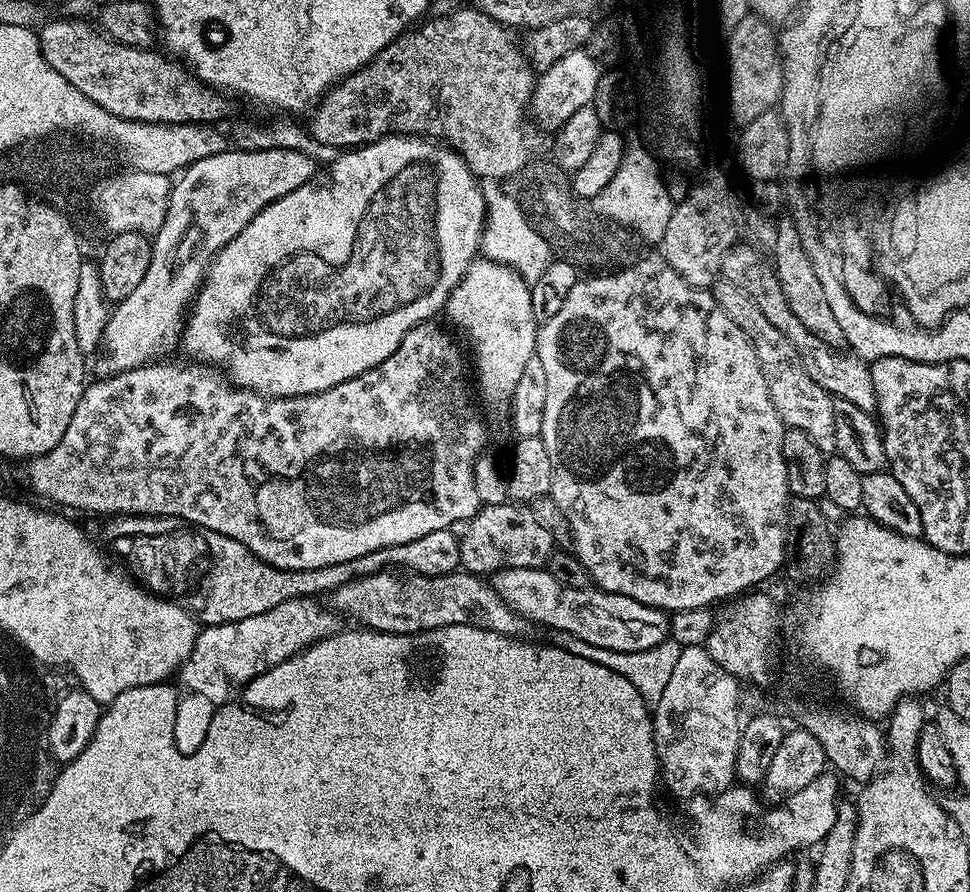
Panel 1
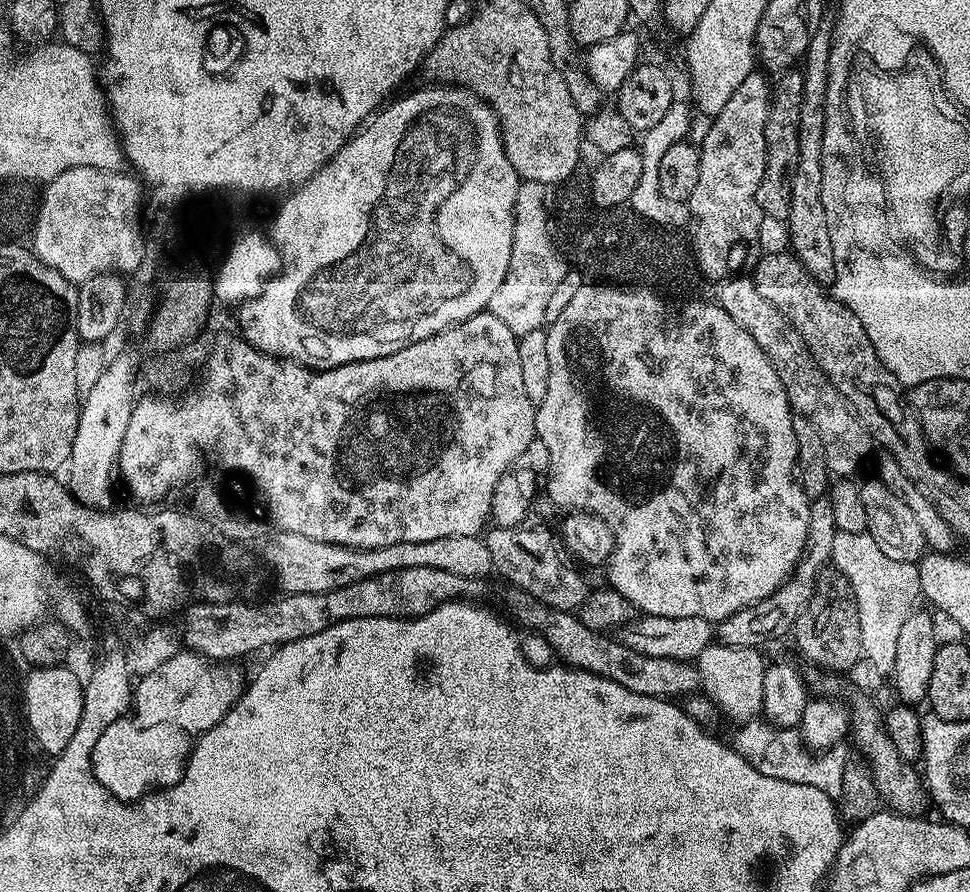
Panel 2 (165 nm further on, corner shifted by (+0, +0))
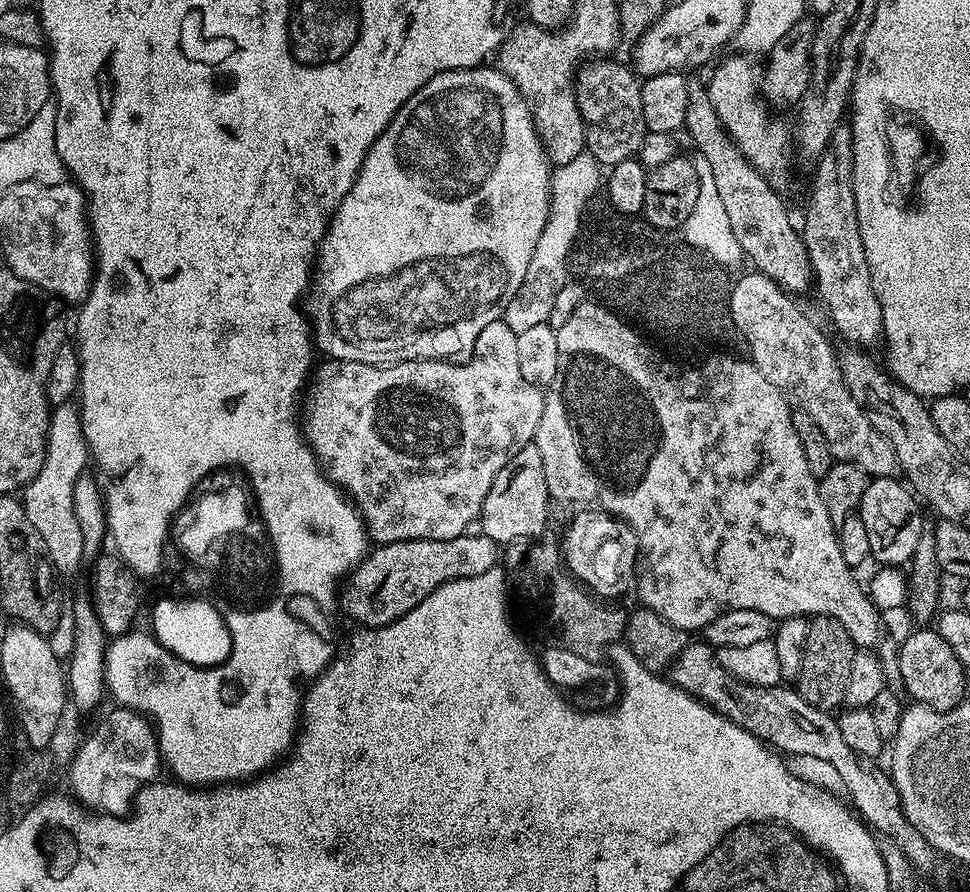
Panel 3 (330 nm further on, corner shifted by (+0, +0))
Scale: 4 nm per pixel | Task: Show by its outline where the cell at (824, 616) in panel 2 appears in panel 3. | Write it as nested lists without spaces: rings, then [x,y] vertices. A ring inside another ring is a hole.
[[[813,616],[808,620],[808,633],[802,648],[802,670],[794,687],[810,706],[832,714],[844,704],[846,682],[850,678],[850,666],[857,654],[857,647],[846,634],[846,626],[829,616]],[[837,707],[837,708],[836,708]],[[836,708],[836,709],[835,709]]]

